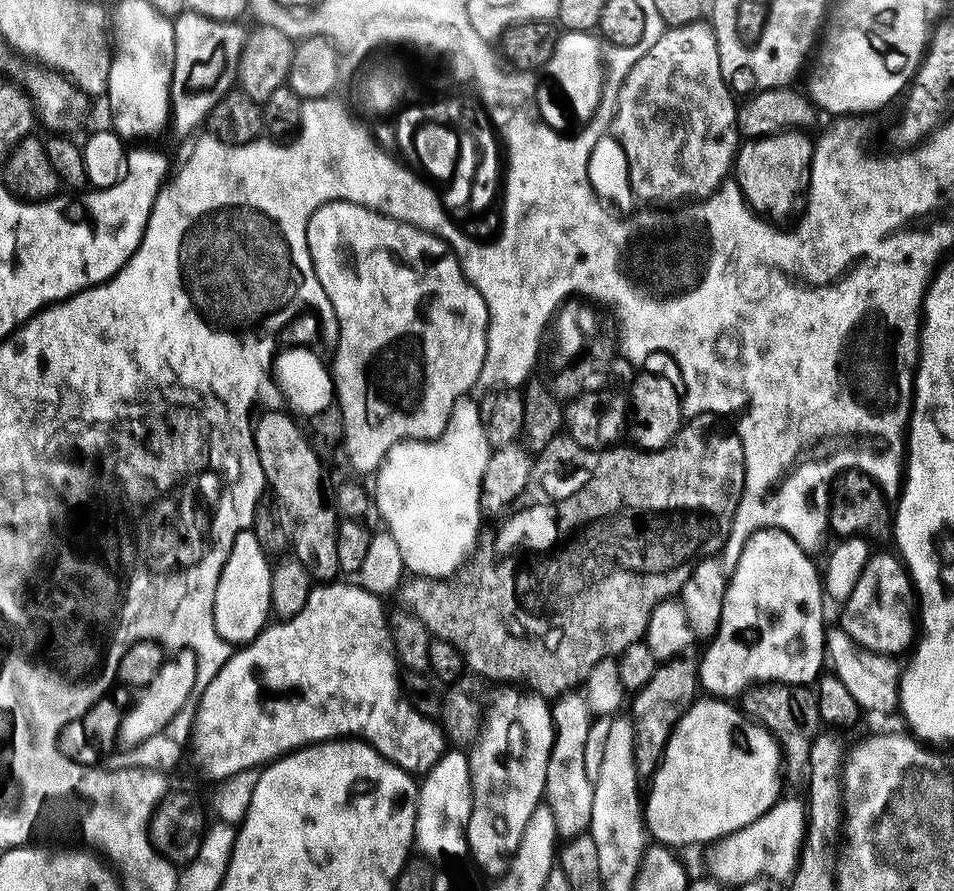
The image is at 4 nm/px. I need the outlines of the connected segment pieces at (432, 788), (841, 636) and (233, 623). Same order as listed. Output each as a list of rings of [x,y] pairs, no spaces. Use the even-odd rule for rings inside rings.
[[[448,750],[429,772],[423,773],[416,798],[415,847],[419,855],[433,862],[467,857],[468,823],[472,809],[472,785],[468,774],[468,756],[460,750]]]
[[[839,626],[829,627],[826,632],[826,660],[831,671],[840,679],[842,686],[850,690],[854,702],[865,713],[896,712],[900,703],[900,673],[901,661],[894,656],[883,656],[881,652],[866,650],[846,634]]]
[[[245,530],[234,538],[234,546],[222,566],[218,586],[214,594],[214,626],[218,634],[233,646],[249,644],[269,623],[270,602],[270,557],[264,553],[255,532]]]

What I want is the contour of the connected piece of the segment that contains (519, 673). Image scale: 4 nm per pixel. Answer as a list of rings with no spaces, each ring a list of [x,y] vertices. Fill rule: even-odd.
[[[688,422],[681,427],[676,439],[668,447],[660,449],[641,449],[635,446],[587,448],[574,442],[574,438],[567,434],[556,436],[554,442],[550,442],[550,446],[543,448],[535,457],[524,492],[515,507],[500,520],[505,519],[497,526],[496,533],[481,531],[476,549],[455,576],[433,578],[413,575],[405,579],[398,589],[399,607],[403,611],[413,612],[424,622],[435,639],[453,644],[463,654],[467,671],[485,681],[500,680],[496,682],[527,686],[537,696],[542,696],[549,702],[579,689],[590,670],[598,666],[598,662],[619,657],[620,653],[626,650],[626,646],[641,643],[644,632],[648,629],[650,616],[654,614],[656,607],[679,593],[686,578],[690,578],[694,566],[698,566],[700,560],[715,557],[716,551],[719,548],[721,551],[727,545],[728,535],[732,533],[736,507],[744,489],[744,444],[735,434],[716,435],[698,435],[696,425]]]

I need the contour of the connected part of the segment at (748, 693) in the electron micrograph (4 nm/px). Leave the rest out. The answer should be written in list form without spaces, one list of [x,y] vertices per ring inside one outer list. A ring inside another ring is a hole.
[[[756,682],[745,687],[738,697],[739,707],[749,721],[768,729],[780,744],[783,763],[792,772],[807,769],[812,741],[822,728],[815,691],[803,684]]]

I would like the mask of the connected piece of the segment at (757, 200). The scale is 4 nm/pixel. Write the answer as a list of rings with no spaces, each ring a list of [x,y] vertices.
[[[783,130],[770,136],[745,139],[739,145],[734,161],[734,179],[740,185],[744,201],[769,221],[784,222],[780,220],[786,219],[792,211],[795,213],[805,195],[814,144],[803,135],[805,133],[800,130]]]

